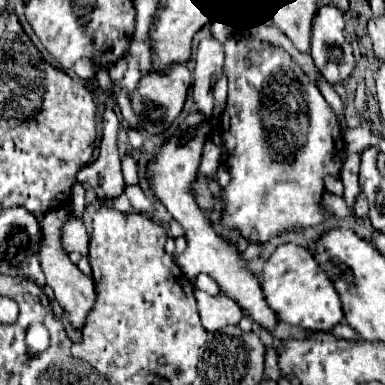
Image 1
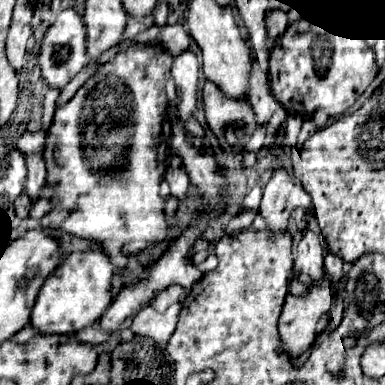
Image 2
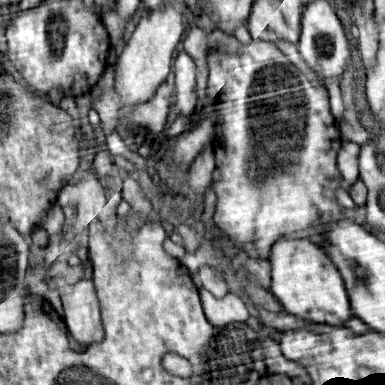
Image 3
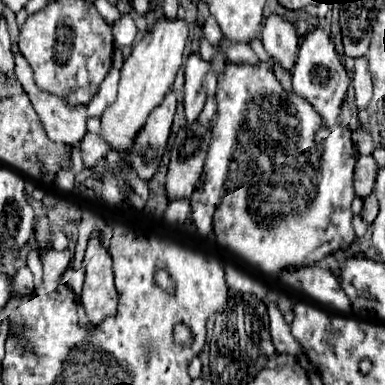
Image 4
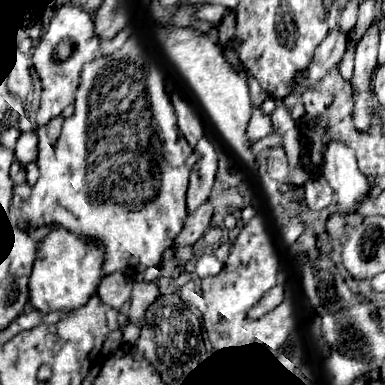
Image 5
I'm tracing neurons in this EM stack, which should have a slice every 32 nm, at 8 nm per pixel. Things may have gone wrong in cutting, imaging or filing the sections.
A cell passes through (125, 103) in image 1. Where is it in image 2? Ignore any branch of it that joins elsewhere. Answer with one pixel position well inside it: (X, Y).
(256, 142)

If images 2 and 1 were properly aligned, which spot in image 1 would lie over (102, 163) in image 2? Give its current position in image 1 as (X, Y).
(285, 157)

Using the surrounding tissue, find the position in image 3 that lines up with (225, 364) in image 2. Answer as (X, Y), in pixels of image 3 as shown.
(153, 348)

